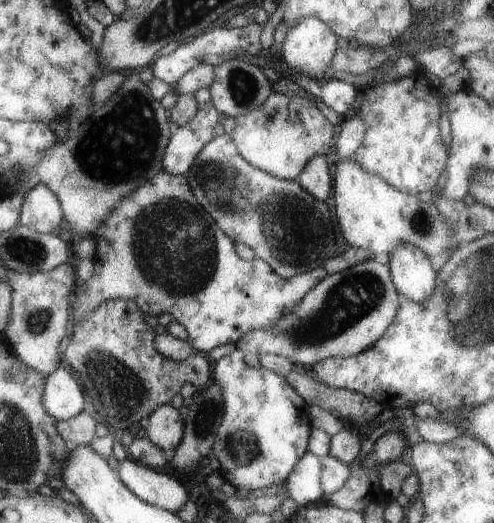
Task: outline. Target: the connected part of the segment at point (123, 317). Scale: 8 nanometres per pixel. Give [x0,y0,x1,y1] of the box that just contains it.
[63,301,210,434]

